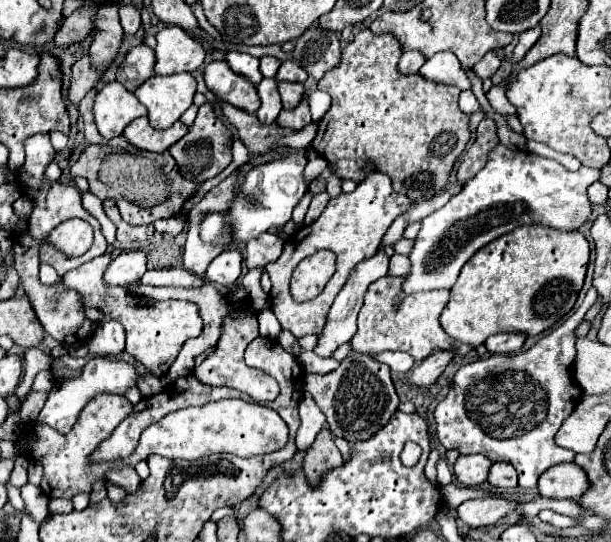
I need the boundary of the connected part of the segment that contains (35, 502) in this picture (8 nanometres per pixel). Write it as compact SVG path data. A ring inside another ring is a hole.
M25 485L21 489L21 495L25 497L25 513L37 525L41 525L47 519L47 515L49 515L49 509L47 509L47 501L49 499L45 499L45 495L41 493L41 489L35 487L35 485Z

